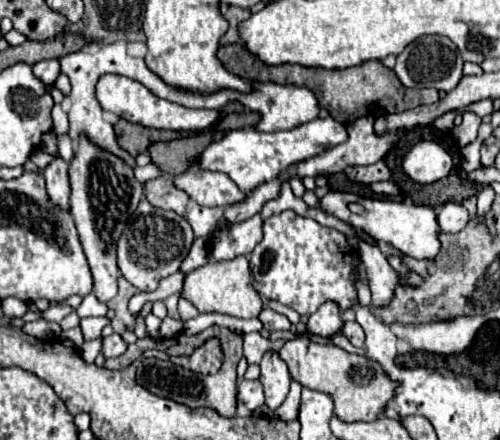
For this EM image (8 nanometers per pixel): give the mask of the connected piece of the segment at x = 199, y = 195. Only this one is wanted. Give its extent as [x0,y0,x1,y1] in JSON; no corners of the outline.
[172,170,244,206]

